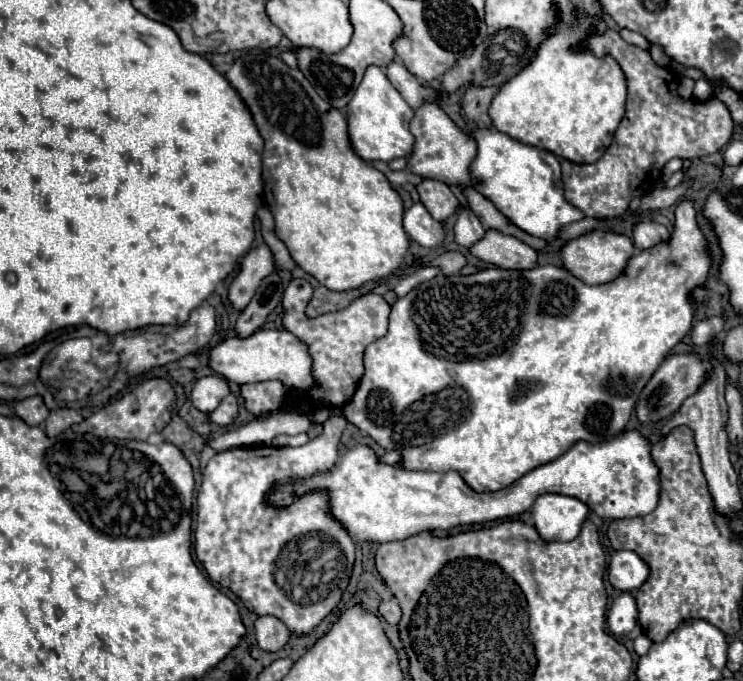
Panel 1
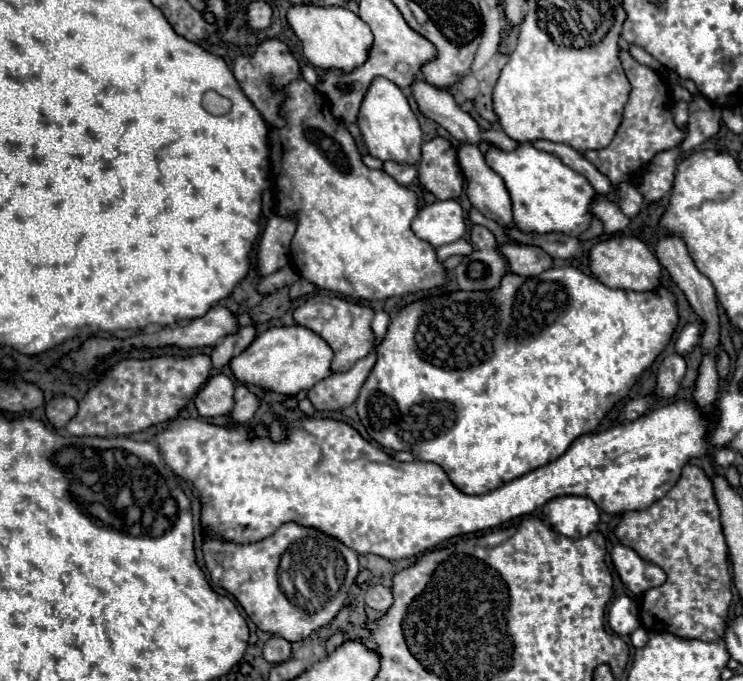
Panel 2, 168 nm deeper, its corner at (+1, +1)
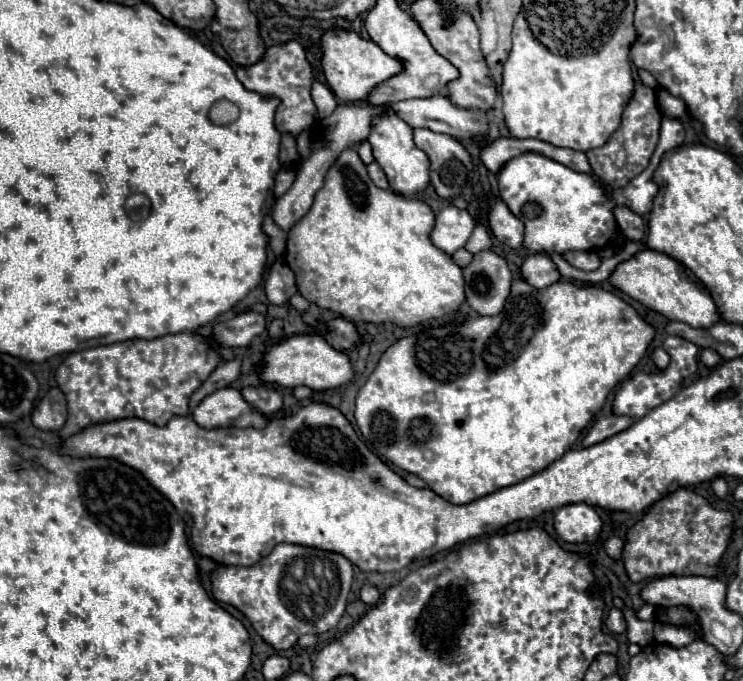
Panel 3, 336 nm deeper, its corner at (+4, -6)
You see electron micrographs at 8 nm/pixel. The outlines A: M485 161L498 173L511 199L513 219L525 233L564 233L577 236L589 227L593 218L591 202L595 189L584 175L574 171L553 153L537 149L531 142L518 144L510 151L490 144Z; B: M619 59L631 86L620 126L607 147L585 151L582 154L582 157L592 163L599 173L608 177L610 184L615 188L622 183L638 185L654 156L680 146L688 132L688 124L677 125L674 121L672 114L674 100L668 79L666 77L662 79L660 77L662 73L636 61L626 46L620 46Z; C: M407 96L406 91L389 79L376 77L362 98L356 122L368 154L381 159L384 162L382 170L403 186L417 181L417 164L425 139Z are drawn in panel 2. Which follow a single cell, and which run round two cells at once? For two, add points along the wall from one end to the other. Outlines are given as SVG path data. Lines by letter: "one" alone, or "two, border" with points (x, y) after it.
A: one
B: one
C: two, border (384, 162), (389, 159), (402, 163), (416, 164)

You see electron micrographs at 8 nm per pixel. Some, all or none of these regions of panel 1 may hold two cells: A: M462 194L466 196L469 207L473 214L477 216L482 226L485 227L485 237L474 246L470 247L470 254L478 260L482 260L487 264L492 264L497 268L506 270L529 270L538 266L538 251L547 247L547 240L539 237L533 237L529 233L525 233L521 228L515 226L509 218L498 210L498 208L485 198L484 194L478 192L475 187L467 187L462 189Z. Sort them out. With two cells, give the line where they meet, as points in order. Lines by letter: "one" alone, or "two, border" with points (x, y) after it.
A: two, border (486, 231), (488, 229), (497, 229), (502, 233), (518, 237), (538, 250)

